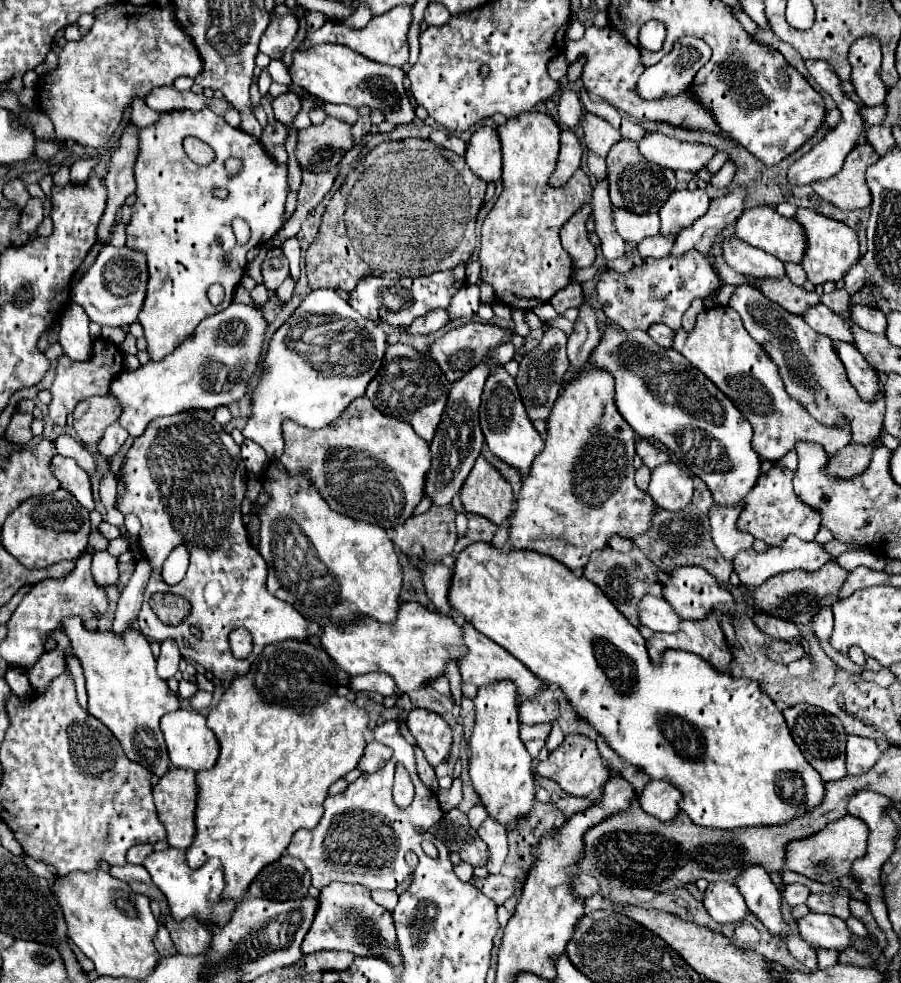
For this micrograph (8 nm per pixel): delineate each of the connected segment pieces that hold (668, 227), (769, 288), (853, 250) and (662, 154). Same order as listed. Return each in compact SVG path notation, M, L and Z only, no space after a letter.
M685 188L685 190L673 192L665 202L665 206L659 210L661 234L677 236L681 228L687 228L689 224L693 224L693 220L703 216L707 208L709 208L709 196L701 188L697 190Z
M789 276L783 278L757 278L751 282L753 288L757 288L761 294L765 294L771 302L779 304L781 308L785 308L791 314L801 314L805 312L805 308L819 304L821 296L817 292L807 292L801 286L795 286Z
M797 208L795 220L803 226L803 232L805 232L805 254L803 254L801 266L803 266L809 282L813 282L813 284L823 284L827 280L837 282L859 260L857 234L843 222L825 218L809 208Z
M651 132L639 142L639 152L647 160L651 160L663 168L699 172L717 154L717 148L713 148L709 144L679 142L675 138Z

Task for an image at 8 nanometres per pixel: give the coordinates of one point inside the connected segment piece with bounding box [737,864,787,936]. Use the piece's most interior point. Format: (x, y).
(762, 898)

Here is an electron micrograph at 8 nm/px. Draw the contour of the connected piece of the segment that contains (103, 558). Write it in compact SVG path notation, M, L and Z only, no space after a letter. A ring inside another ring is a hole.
M95 552L93 566L91 566L93 578L99 586L115 586L119 582L119 566L117 558L113 558L109 552Z

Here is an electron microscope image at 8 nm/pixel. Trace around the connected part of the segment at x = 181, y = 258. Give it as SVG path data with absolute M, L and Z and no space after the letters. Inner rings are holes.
M203 108L199 112L191 110L171 110L163 112L161 118L143 128L139 132L139 156L135 164L135 182L137 182L137 202L133 204L131 222L127 226L127 246L135 252L143 252L147 258L149 282L143 308L139 312L139 322L145 330L147 352L151 360L163 360L171 354L193 330L197 324L221 310L225 310L233 302L233 290L241 280L247 258L245 254L271 240L271 236L281 228L281 218L285 214L285 198L289 194L287 186L287 166L277 166L269 160L259 140L241 132L239 128L229 126L223 116L217 116L213 110ZM195 136L209 144L215 152L215 160L207 166L193 164L183 152L183 138ZM235 156L243 160L243 170L235 178L229 178L223 166L223 160ZM213 188L225 188L229 194L227 198L219 200L213 196ZM233 218L243 218L251 228L251 240L245 246L235 244L235 236L231 230ZM223 256L231 256L231 264L223 266ZM211 284L221 284L225 288L225 300L219 306L213 306L207 300L207 288Z

